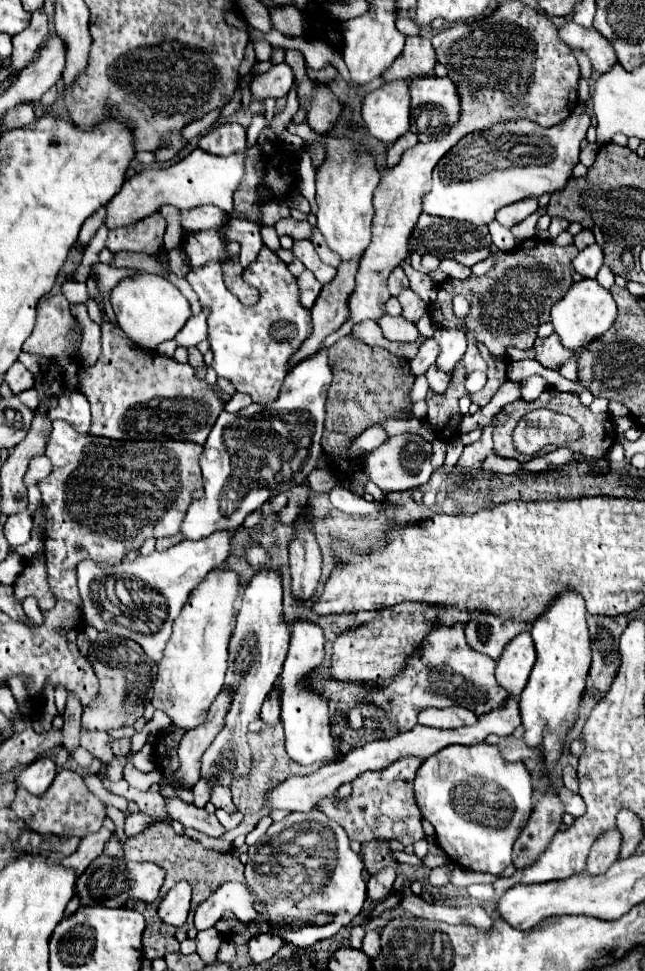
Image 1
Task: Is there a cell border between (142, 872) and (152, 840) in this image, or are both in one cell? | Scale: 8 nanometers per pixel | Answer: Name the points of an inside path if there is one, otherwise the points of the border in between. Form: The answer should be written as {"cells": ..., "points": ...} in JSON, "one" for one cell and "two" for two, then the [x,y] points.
{"cells":"two","points":[[123,858],[127,862],[155,863],[164,869],[165,879],[162,888],[159,888],[159,898]]}

